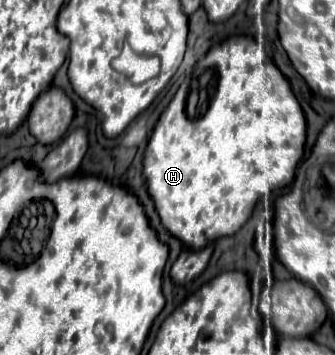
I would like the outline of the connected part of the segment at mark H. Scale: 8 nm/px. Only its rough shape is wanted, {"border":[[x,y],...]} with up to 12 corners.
{"border":[[266,45],[212,47],[144,177],[190,251],[292,183],[306,119]]}

